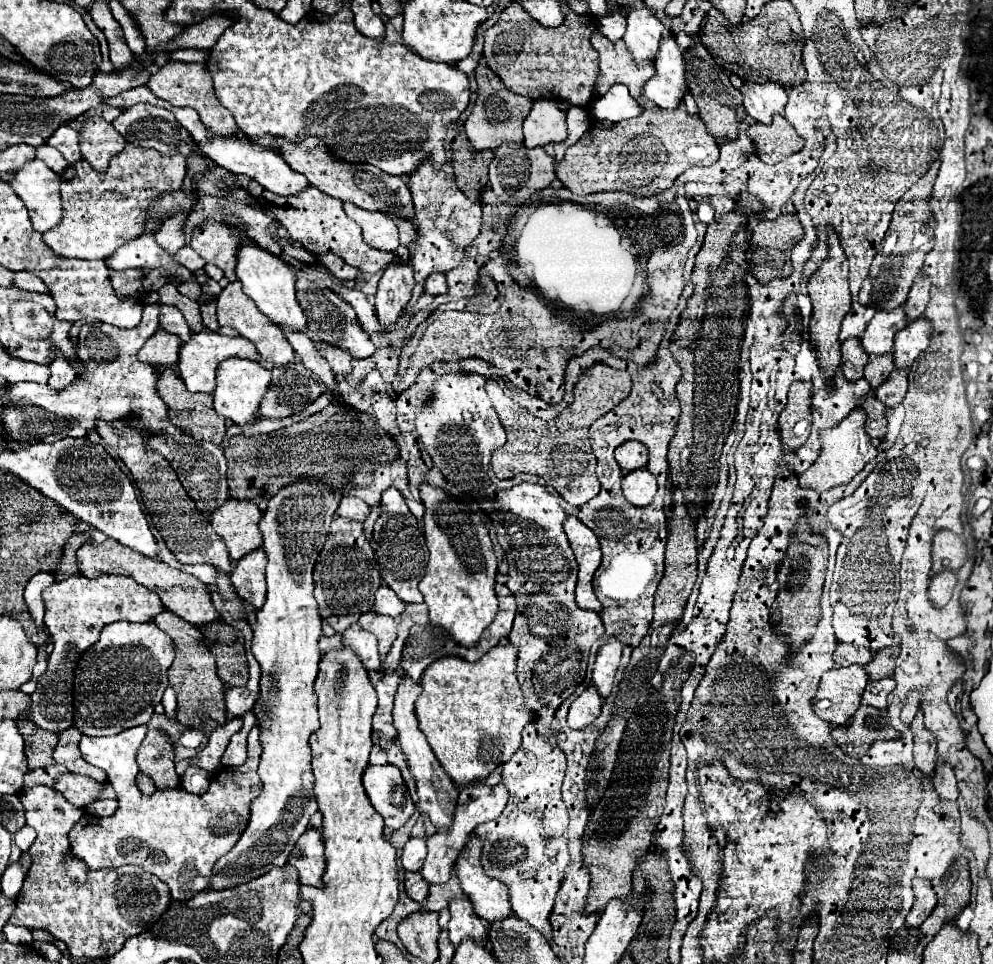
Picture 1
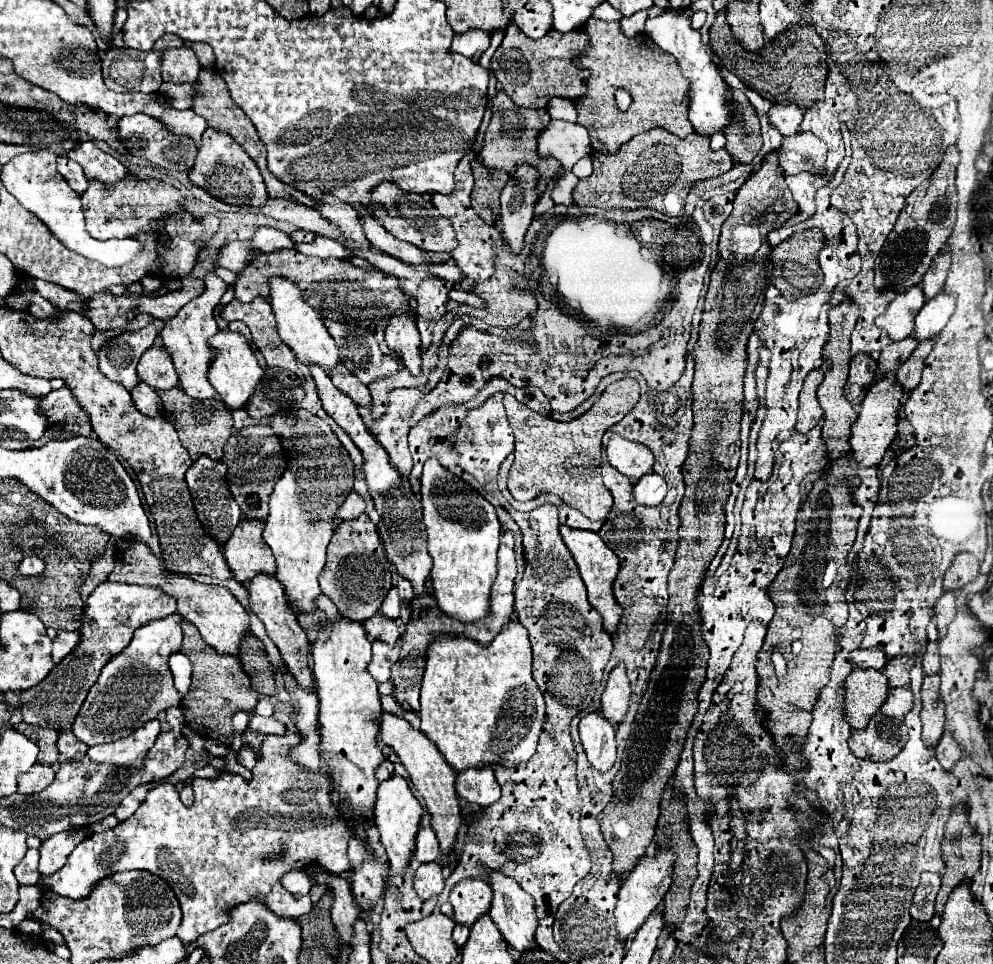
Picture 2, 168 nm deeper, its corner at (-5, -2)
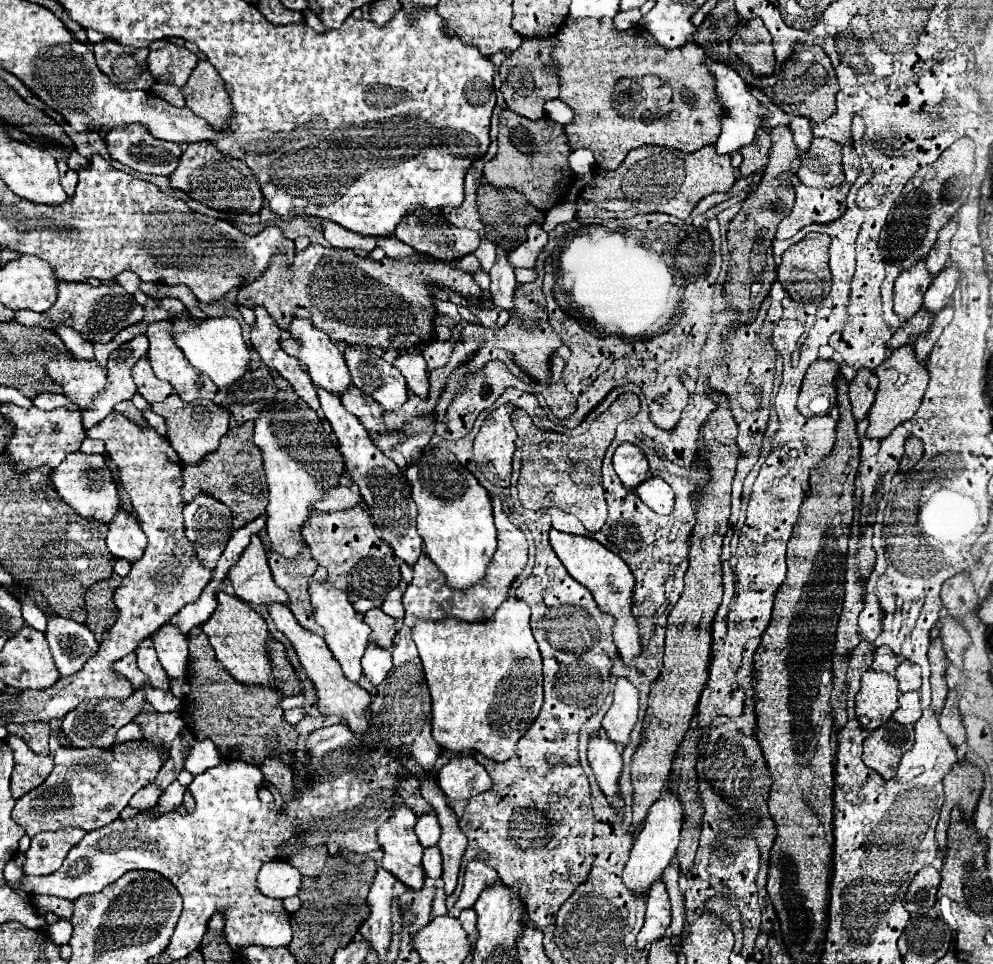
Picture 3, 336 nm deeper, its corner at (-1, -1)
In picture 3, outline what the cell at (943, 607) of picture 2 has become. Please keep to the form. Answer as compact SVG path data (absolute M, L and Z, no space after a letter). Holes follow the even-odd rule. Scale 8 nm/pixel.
M942 612L940 640L942 640L942 644L944 644L946 658L960 666L960 654L964 652L964 646L968 646L970 636L968 636L966 630L962 628L962 624L960 624L956 618L948 616L946 612Z

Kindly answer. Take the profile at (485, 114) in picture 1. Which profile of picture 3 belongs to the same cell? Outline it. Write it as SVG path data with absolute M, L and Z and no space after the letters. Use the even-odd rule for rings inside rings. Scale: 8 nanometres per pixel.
M504 108L500 112L500 134L498 134L498 152L486 162L484 178L496 188L514 188L526 196L526 200L542 212L548 212L552 206L562 202L562 192L556 192L556 182L572 182L574 174L568 166L570 144L564 134L564 126L556 124L548 116L540 120L528 120L512 110Z

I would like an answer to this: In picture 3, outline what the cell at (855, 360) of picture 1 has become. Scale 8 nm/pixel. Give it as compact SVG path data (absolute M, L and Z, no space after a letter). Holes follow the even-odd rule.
M860 368L856 372L856 376L852 378L852 382L848 384L848 396L852 402L852 412L856 420L864 420L870 406L872 406L872 398L878 386L878 378L872 370L868 368Z

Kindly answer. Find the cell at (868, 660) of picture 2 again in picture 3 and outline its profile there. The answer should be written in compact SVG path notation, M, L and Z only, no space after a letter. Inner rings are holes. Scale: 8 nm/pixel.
M880 646L880 648L874 650L872 666L870 666L872 670L880 670L880 672L892 674L896 666L898 666L898 658L896 658L896 654L888 646Z

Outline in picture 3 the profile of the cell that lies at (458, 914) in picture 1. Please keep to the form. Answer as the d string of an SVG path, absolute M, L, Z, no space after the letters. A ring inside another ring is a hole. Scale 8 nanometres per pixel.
M468 862L464 872L464 888L460 898L454 904L456 912L472 908L478 894L482 894L484 888L490 888L496 880L498 880L496 870L492 870L490 866L484 866L484 862Z

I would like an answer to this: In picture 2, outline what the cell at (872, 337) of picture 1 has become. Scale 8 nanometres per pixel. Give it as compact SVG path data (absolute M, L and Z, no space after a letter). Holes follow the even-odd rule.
M920 285L898 293L896 299L886 309L886 313L876 319L876 325L884 327L892 341L906 339L912 333L914 317L918 315L924 301L926 301L926 297L924 297L924 291Z

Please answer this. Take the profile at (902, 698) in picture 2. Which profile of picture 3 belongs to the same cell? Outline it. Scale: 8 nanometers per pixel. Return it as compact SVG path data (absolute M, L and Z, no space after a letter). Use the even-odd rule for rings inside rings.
M918 692L900 694L898 708L892 714L892 718L900 724L914 724L920 718L920 694Z

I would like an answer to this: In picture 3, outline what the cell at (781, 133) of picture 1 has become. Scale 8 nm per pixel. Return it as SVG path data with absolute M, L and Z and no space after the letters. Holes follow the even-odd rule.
M814 138L810 148L802 152L802 164L798 178L806 186L832 188L844 182L844 172L840 166L840 148L830 138Z

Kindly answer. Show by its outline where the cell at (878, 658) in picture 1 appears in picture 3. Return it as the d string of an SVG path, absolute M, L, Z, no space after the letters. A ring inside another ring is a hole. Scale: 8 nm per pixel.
M904 660L896 666L894 670L894 678L898 680L898 688L900 692L910 692L910 690L918 690L922 684L922 676L920 676L920 666Z

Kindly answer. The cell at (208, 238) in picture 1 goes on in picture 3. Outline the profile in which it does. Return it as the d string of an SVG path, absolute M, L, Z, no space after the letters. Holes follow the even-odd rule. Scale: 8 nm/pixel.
M310 244L306 250L294 254L292 264L286 262L284 254L276 254L260 278L238 290L236 300L246 308L266 306L280 330L288 330L288 322L294 316L304 316L312 318L314 326L324 330L334 342L404 350L428 340L434 328L434 306L428 284L430 288L444 284L474 300L482 292L474 284L472 274L462 270L444 270L444 266L432 266L428 270L428 266L412 266L408 258L382 258L382 262L374 262L356 256L352 250Z

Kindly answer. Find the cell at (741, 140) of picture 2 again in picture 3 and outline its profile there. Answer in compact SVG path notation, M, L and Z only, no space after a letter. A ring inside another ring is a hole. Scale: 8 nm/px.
M760 128L756 132L756 140L752 144L740 148L742 164L738 168L738 174L750 176L750 174L762 170L768 162L768 150L770 150L770 136L768 136L766 128Z

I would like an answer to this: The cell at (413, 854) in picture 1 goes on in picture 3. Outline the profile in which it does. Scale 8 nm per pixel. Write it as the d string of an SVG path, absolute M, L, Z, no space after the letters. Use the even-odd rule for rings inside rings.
M424 814L424 816L420 816L414 830L416 830L416 836L418 836L422 848L432 848L432 846L438 844L440 826L438 826L438 820L436 820L434 814Z

